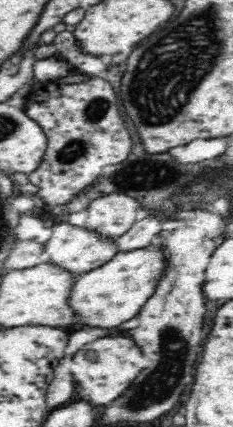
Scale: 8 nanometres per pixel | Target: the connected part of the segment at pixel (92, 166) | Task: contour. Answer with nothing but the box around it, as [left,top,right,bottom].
[26,74,132,205]

